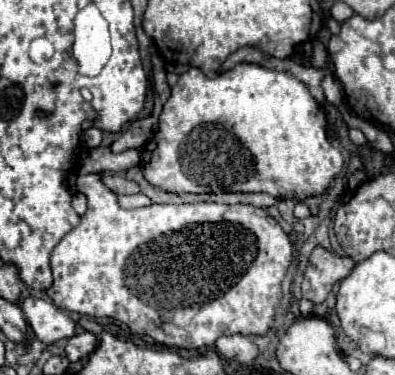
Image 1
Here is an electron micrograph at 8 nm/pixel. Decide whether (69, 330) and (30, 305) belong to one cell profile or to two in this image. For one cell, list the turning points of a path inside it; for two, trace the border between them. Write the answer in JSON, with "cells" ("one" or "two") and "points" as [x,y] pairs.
{"cells":"one","points":[[56,322],[49,314],[31,311]]}

